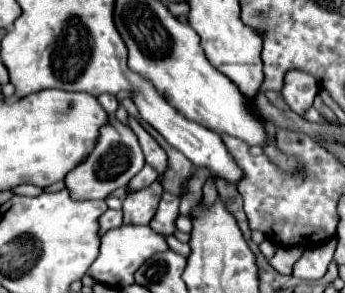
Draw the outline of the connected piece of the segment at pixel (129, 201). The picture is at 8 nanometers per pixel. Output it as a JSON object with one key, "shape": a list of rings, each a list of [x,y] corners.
{"shape":[[[159,181],[129,193],[123,199],[123,223],[127,225],[149,225],[149,221],[153,219],[157,205],[161,201],[163,195],[163,187]]]}

